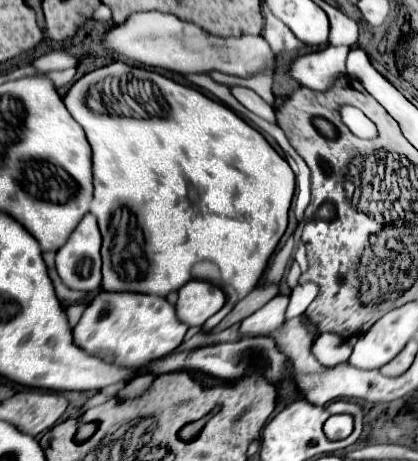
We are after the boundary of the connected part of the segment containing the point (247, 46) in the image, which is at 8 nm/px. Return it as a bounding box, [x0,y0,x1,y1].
[101,12,277,78]

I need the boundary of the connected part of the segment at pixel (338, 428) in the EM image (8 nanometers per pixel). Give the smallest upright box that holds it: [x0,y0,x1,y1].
[323,414,353,440]

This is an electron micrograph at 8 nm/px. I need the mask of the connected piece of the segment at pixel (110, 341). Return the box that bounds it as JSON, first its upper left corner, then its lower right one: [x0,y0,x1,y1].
[73,290,187,366]

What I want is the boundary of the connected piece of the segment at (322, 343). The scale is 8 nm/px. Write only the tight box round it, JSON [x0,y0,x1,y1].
[311,334,351,366]

